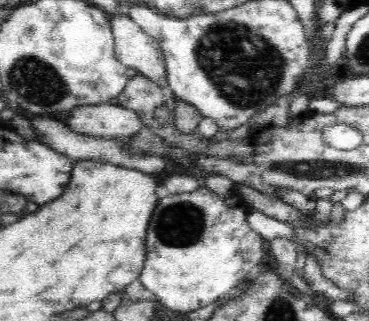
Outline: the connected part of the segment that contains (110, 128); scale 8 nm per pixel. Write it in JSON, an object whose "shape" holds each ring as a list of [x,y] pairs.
{"shape":[[[109,102],[74,106],[68,112],[65,122],[69,129],[95,138],[132,136],[144,127],[140,114]]]}

